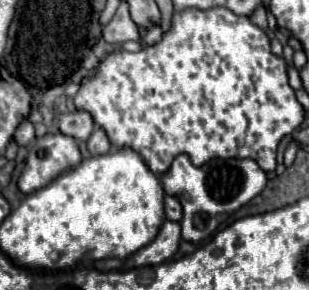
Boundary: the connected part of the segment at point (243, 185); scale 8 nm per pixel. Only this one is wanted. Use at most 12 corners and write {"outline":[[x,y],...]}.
{"outline":[[178,155],[160,179],[184,209],[182,239],[214,235],[264,189],[254,159],[202,167]]}

